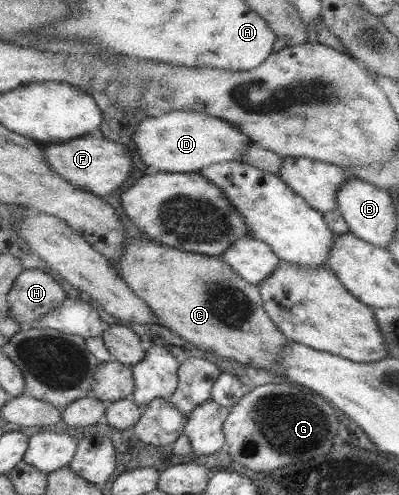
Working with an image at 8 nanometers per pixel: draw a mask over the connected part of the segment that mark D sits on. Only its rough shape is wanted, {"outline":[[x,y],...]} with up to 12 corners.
{"outline":[[165,112],[132,139],[145,165],[199,172],[242,160],[243,127],[209,113]]}

